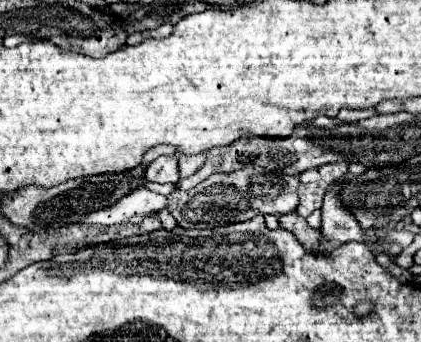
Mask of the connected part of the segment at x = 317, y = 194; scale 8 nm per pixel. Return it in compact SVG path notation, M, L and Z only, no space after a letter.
M348 163L325 164L318 169L310 169L300 175L302 183L302 197L300 197L300 207L296 209L298 215L308 217L314 209L322 207L322 197L326 193L326 187L346 175Z

